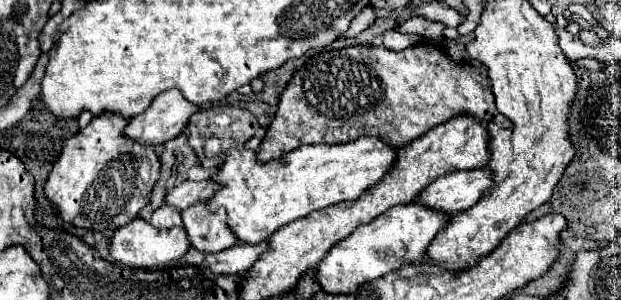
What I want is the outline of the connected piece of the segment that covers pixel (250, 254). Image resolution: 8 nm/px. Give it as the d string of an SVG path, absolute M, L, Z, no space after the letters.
M265 241L259 243L259 245L241 245L241 243L237 243L231 249L225 249L223 253L207 255L203 267L211 269L211 273L215 273L215 275L241 275L265 251L267 251Z

